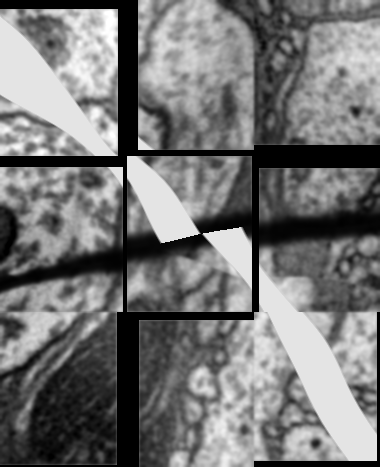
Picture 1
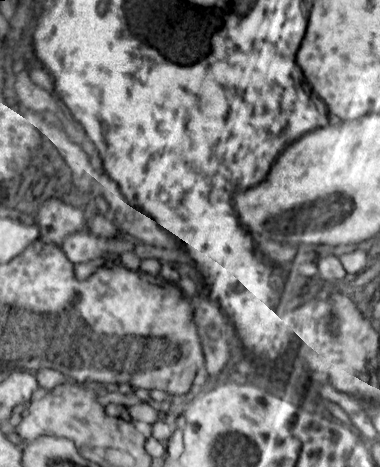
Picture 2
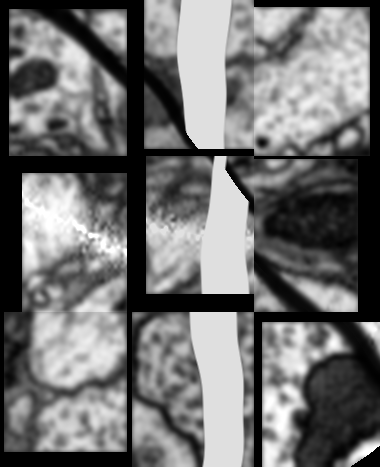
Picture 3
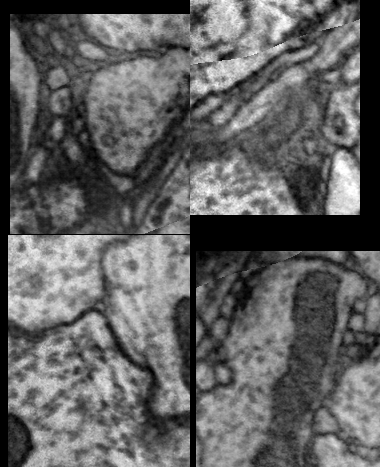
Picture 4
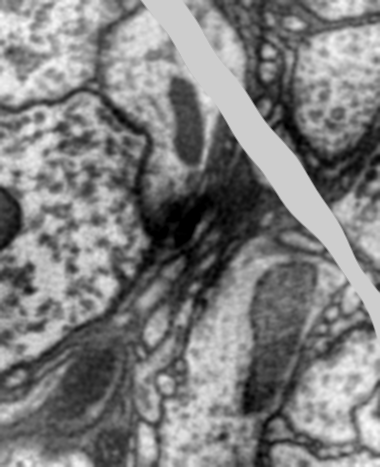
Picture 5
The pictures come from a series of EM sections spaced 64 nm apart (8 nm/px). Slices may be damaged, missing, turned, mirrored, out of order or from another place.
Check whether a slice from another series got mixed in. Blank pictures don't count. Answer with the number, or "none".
none

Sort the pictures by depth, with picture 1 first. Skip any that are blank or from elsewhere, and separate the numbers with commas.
1, 3, 5, 4, 2

